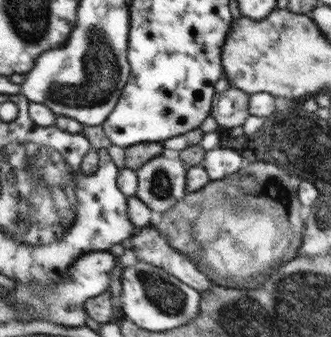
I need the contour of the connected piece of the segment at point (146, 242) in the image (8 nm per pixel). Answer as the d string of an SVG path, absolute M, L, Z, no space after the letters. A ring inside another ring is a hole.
M148 224L141 227L139 232L129 238L132 243L131 249L138 260L164 268L176 276L176 279L191 285L200 293L209 292L209 287L214 281L199 270L196 260L178 251L154 226Z

